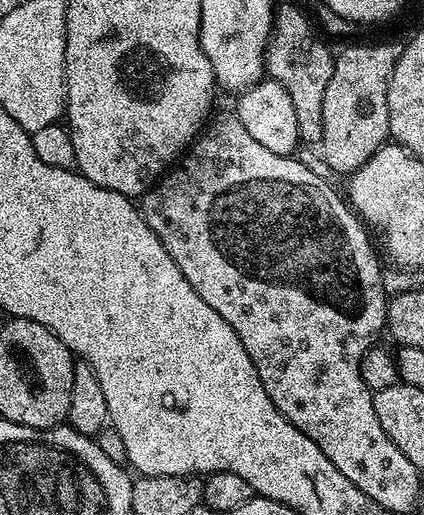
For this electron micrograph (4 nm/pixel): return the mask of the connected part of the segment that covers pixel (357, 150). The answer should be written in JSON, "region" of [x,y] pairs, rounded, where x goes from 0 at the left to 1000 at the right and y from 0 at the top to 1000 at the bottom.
{"region":[[[943,85],[833,87],[792,105],[781,161],[771,161],[771,184],[762,184],[762,270],[752,283],[790,334],[837,334],[920,272],[913,177],[946,99]]]}

